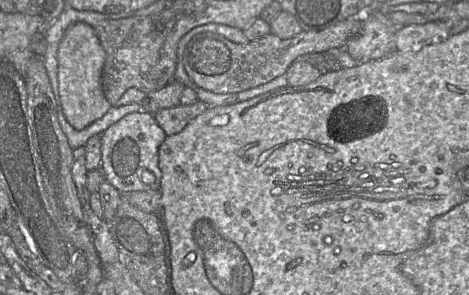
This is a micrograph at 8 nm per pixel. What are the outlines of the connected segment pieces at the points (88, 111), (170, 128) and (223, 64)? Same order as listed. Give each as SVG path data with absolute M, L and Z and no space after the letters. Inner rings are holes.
M85 22L72 24L65 32L57 53L58 82L62 111L68 123L78 131L101 119L112 105L102 87L106 53L94 28Z
M201 101L191 105L178 105L159 110L154 115L156 122L167 136L181 132L193 119L204 113L208 106Z
M355 16L323 30L302 30L288 39L269 33L260 39L240 44L214 32L207 32L207 27L202 25L193 28L181 38L177 61L183 61L187 74L198 87L217 94L239 93L285 74L291 64L302 55L344 48L346 42L361 31L362 26L361 16Z

